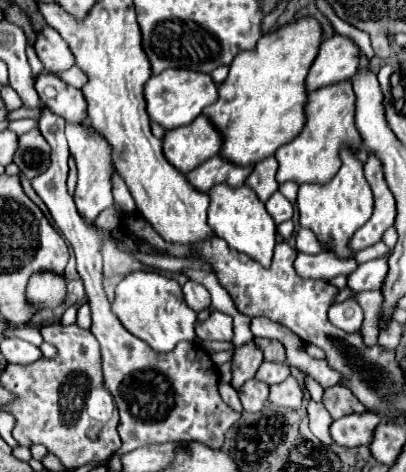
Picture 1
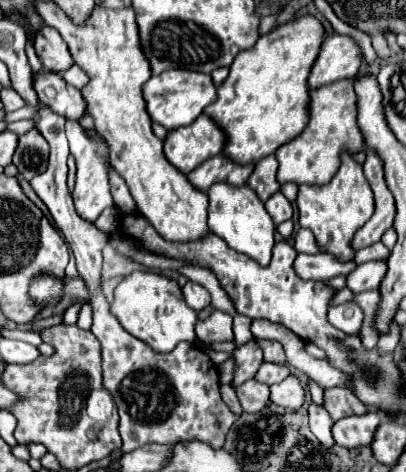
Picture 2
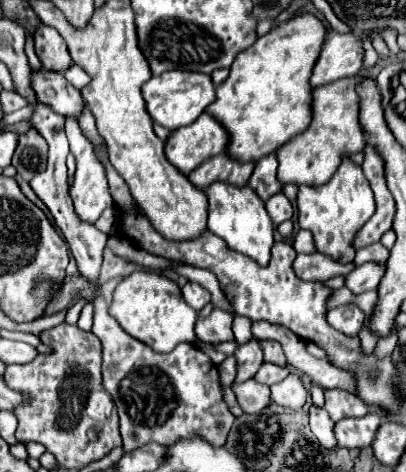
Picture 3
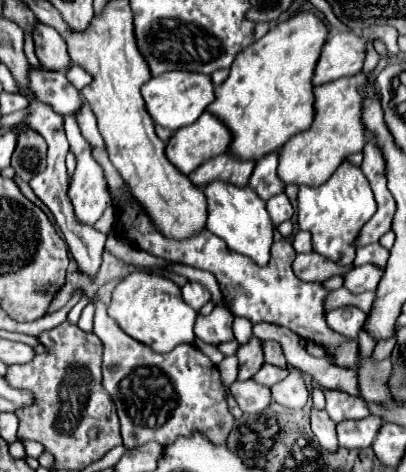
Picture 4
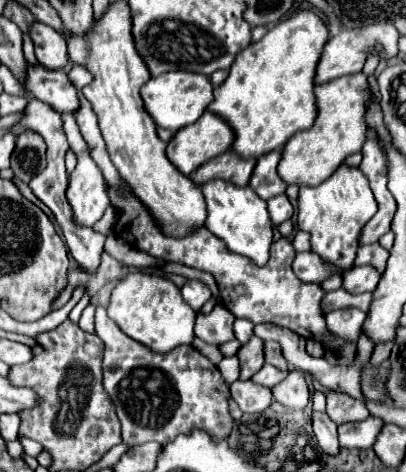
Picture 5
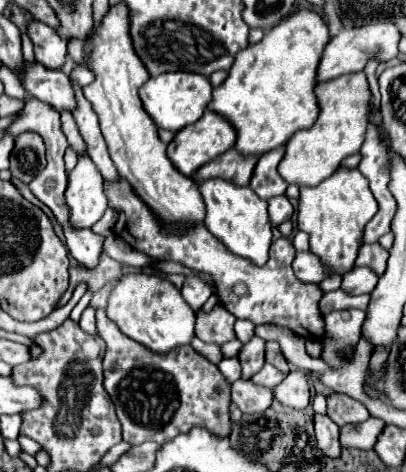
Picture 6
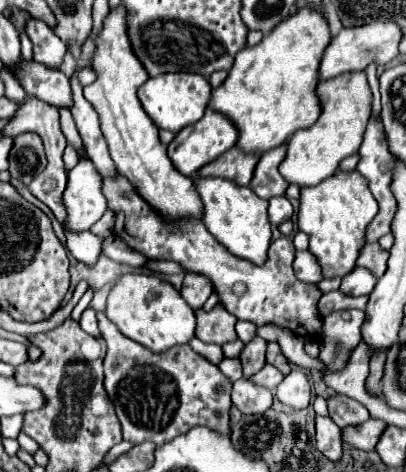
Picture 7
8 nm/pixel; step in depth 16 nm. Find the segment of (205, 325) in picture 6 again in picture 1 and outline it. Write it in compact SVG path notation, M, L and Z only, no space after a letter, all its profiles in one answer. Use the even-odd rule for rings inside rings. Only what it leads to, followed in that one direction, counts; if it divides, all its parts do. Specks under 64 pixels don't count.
M212 310L210 318L196 324L196 334L202 340L230 340L232 338L232 318L218 310Z

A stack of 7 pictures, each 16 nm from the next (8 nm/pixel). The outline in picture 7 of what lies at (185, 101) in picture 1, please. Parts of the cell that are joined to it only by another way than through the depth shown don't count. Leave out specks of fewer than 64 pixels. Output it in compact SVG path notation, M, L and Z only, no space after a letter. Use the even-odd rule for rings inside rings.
M174 72L174 74L160 74L156 78L150 78L146 84L140 86L138 98L142 102L142 108L152 118L152 122L158 128L166 128L170 132L180 132L184 126L194 124L202 118L208 102L212 96L212 86L208 78L196 76L192 72Z

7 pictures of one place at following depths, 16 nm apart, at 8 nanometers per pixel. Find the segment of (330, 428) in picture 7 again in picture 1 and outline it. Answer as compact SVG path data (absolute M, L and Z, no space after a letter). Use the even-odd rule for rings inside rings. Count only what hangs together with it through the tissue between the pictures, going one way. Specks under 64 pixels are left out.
M308 400L308 416L310 416L310 430L314 436L318 436L324 444L332 444L332 438L328 434L328 426L332 424L332 418L328 416L328 410L322 402Z

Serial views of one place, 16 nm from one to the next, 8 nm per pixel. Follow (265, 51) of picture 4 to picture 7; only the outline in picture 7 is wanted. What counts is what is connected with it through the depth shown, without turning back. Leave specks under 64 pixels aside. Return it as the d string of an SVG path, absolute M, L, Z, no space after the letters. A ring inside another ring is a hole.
M302 8L272 28L256 46L236 54L228 78L212 90L208 104L214 112L228 116L236 124L240 132L236 148L264 154L282 146L296 130L308 128L318 120L320 102L314 90L318 84L318 64L328 42L330 28L322 14Z

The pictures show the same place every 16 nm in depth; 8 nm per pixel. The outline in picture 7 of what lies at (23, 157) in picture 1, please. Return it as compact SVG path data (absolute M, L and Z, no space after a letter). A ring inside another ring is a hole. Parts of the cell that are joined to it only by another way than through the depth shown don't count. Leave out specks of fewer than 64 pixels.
M24 132L14 138L14 146L10 150L10 174L12 178L30 184L34 176L38 176L46 168L44 144L40 136L34 132Z

